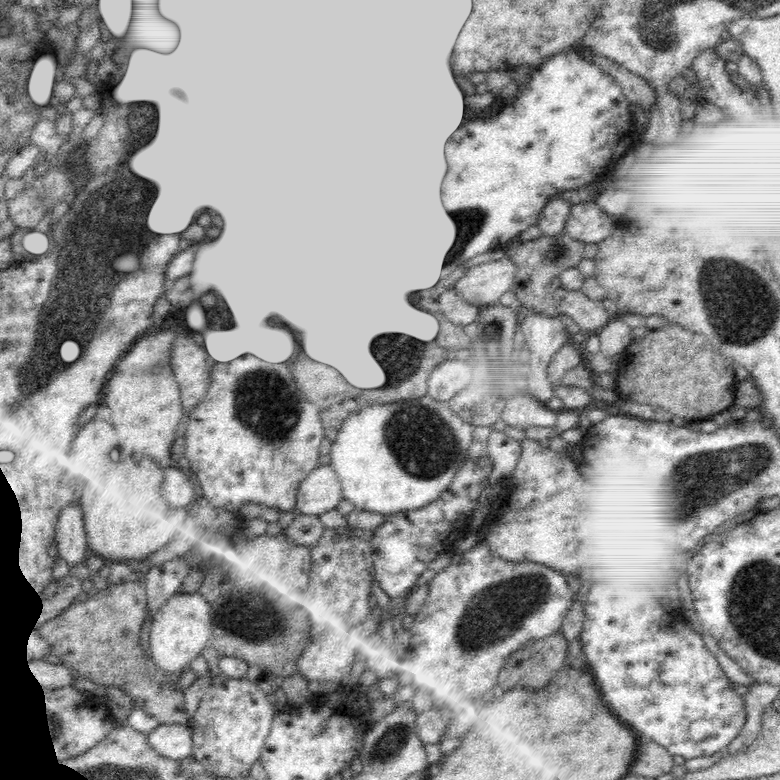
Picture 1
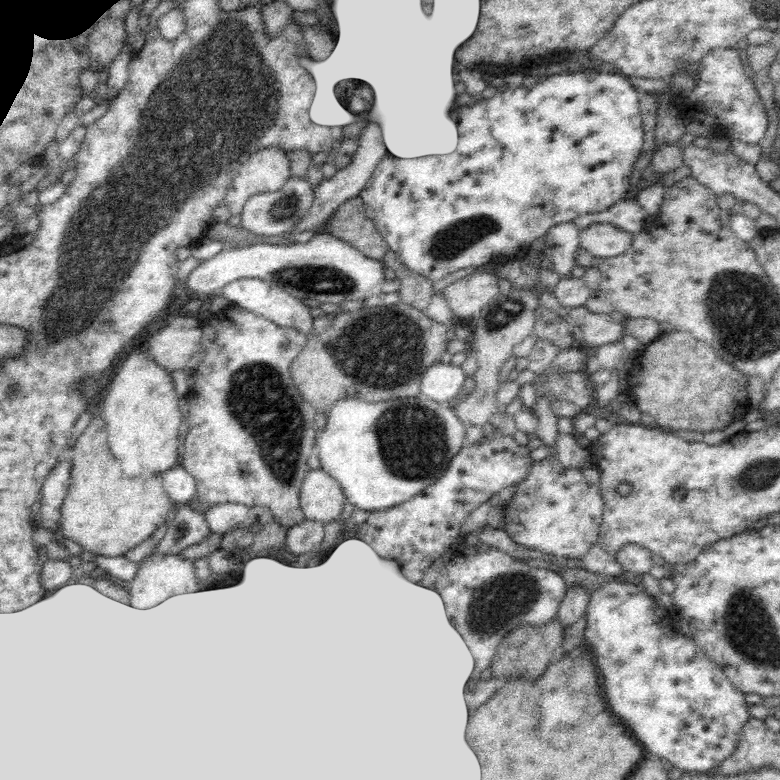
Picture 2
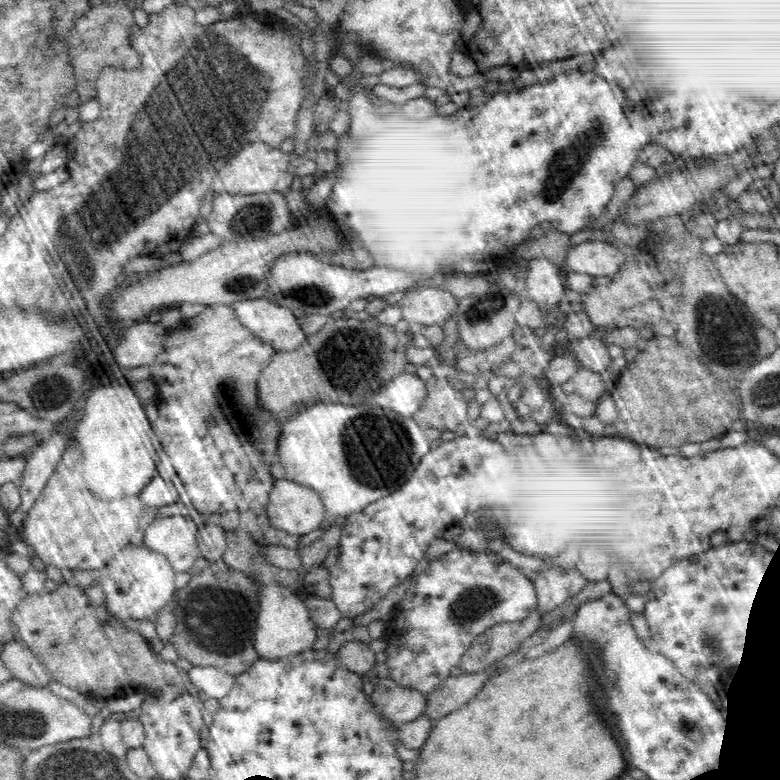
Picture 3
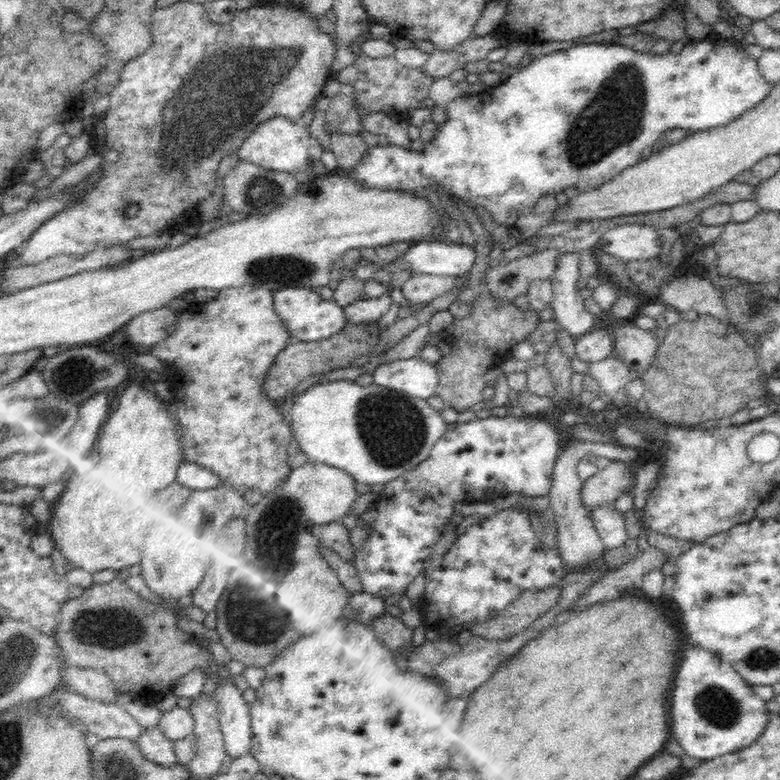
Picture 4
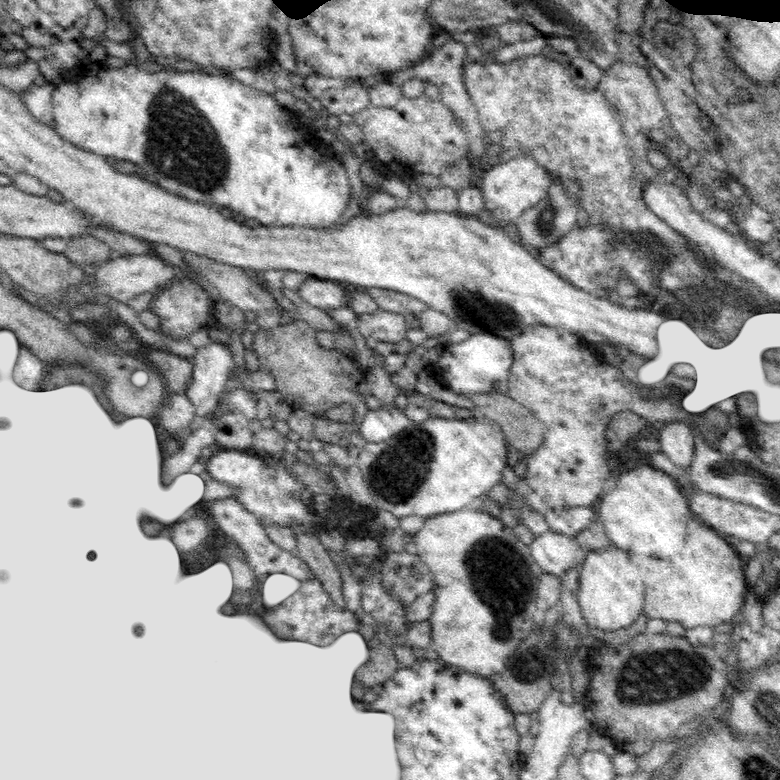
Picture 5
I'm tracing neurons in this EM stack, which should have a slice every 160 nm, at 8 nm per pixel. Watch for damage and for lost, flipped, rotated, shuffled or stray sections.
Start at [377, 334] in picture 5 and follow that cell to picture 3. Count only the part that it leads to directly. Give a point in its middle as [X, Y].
[428, 307]

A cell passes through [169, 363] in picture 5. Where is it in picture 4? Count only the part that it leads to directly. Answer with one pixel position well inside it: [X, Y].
[593, 347]

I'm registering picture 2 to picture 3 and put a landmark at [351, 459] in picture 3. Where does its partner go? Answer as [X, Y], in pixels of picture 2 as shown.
[378, 446]

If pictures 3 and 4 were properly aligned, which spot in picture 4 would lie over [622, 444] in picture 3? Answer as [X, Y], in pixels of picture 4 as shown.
[644, 423]

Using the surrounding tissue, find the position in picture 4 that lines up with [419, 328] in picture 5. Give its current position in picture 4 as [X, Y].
[373, 282]

